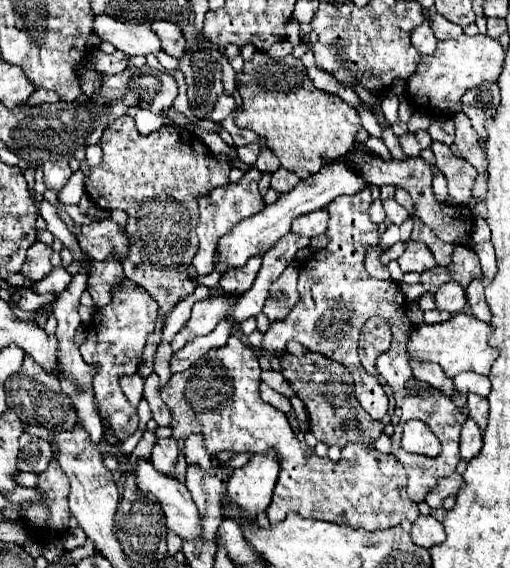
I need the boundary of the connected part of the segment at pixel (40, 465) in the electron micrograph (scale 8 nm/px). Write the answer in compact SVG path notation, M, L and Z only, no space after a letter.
M27 432L19 438L19 450L21 450L21 462L17 462L17 470L21 472L41 474L53 460L51 444Z

